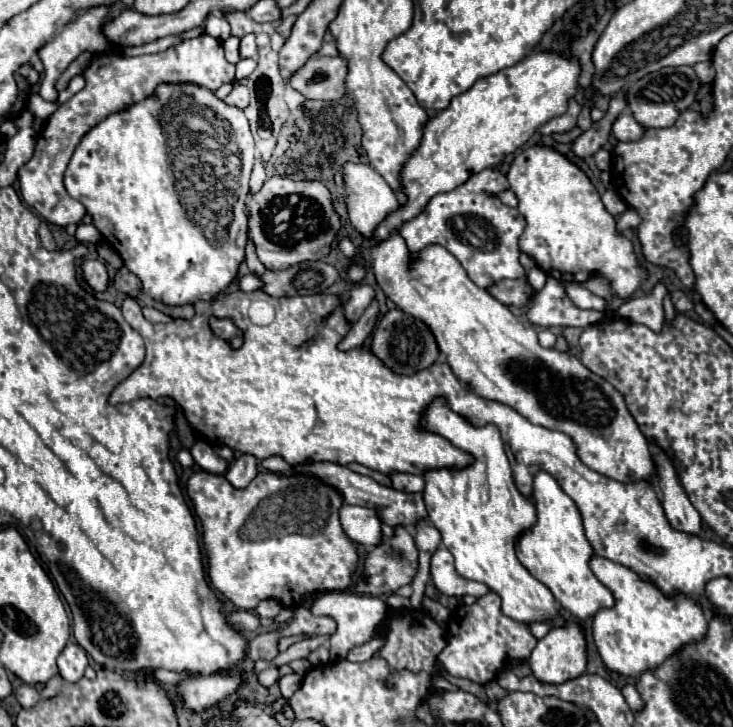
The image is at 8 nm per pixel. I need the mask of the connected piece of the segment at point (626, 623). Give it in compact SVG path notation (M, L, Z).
M598 555L592 557L590 567L598 581L604 583L616 599L616 605L612 609L598 611L592 623L594 645L610 671L624 677L640 677L642 673L660 667L680 647L704 639L708 619L694 599L684 595L668 599L662 595L662 591L658 591L658 587L638 579L638 575L634 575L634 571L628 567Z

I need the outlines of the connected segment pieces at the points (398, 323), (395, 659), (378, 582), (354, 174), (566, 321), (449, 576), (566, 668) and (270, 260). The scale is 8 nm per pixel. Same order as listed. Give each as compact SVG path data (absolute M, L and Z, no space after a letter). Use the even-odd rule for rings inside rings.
M390 309L380 321L372 335L372 351L392 369L402 375L412 375L422 371L424 367L430 367L440 357L438 343L428 329L428 325L412 315L406 315L400 309Z
M404 611L404 613L390 613L386 621L386 645L376 653L378 657L384 657L394 671L410 669L414 673L418 671L434 671L434 659L442 653L446 647L446 633L442 627L432 621L424 611Z
M396 527L396 535L392 539L384 537L384 541L378 547L374 547L374 551L368 553L364 575L360 577L360 581L356 585L356 591L368 593L368 595L394 593L402 585L408 585L412 581L412 577L416 575L416 569L418 569L418 549L416 549L416 543L414 543L412 535L404 527Z
M346 161L342 165L342 179L344 179L344 203L348 209L348 219L352 223L352 227L364 237L370 239L374 229L390 215L398 209L398 201L394 191L388 187L388 183L384 181L384 177L374 171L374 167L364 165L364 163L352 163Z
M548 277L542 291L536 291L530 299L526 317L530 323L540 327L590 327L600 323L604 313L582 311L566 295L560 281Z
M438 547L438 551L432 555L430 577L432 577L432 583L436 585L436 589L448 597L464 597L464 595L482 597L490 591L482 583L462 579L454 571L454 557L450 555L450 551L446 551L446 547Z
M574 621L568 623L568 627L556 627L556 629L550 629L550 633L538 641L538 645L534 647L530 659L528 659L528 665L532 669L532 675L540 681L540 683L566 683L570 679L576 679L580 677L584 671L586 671L586 663L588 663L588 657L586 657L586 641L584 641L584 633L582 633L582 627L576 625Z
M272 175L258 193L248 197L246 217L258 259L270 271L282 271L304 261L326 257L342 227L340 215L332 205L332 195L324 183L292 181L286 175ZM272 237L276 237L276 241Z

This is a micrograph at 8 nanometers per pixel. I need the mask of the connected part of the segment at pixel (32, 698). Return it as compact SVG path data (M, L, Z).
M20 685L14 691L14 695L16 695L18 703L22 705L22 709L30 709L30 707L34 707L40 701L40 693L34 687L30 687L30 685Z

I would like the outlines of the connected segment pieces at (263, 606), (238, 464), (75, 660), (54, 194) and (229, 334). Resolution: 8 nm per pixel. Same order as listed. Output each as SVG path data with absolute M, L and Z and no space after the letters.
M266 599L266 603L260 603L260 605L256 607L256 611L258 611L260 617L270 617L270 619L274 619L274 617L280 613L280 607L278 607L278 603L274 603L274 599Z
M250 453L238 455L238 457L232 461L230 469L226 471L226 479L228 479L234 487L238 487L238 489L248 487L248 483L250 483L256 475L258 475L258 459L256 459L254 455L250 455Z
M68 643L58 657L58 671L70 683L76 683L82 679L86 665L88 665L86 651L76 643Z
M200 35L196 39L182 41L176 47L170 47L162 53L154 55L138 55L138 57L118 57L114 53L104 53L92 59L90 67L84 71L86 87L62 103L50 117L44 127L44 133L38 137L34 157L18 171L20 193L28 207L36 209L40 217L48 223L66 227L70 223L78 223L86 209L82 203L72 199L62 183L66 165L80 143L80 139L104 121L112 113L120 113L130 105L154 95L154 89L162 83L194 83L216 91L220 85L234 79L234 65L230 65L224 57L222 43L212 39L210 35Z
M210 317L208 321L210 321L212 333L214 333L216 337L224 339L232 349L238 349L238 347L242 345L242 341L244 341L242 331L234 325L232 319L228 319L228 317Z

